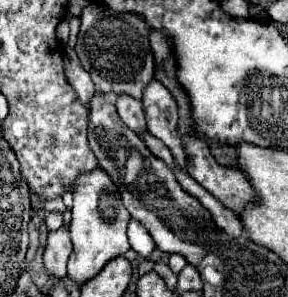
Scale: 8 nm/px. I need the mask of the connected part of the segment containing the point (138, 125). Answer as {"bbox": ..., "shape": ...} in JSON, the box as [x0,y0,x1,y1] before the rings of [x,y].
{"bbox":[116,96,148,134],"shape":[[[120,96],[116,100],[116,108],[118,108],[118,114],[120,114],[122,122],[132,132],[136,132],[136,134],[148,132],[148,126],[146,126],[146,120],[144,120],[144,112],[142,112],[140,100],[136,100],[132,96]]]}

